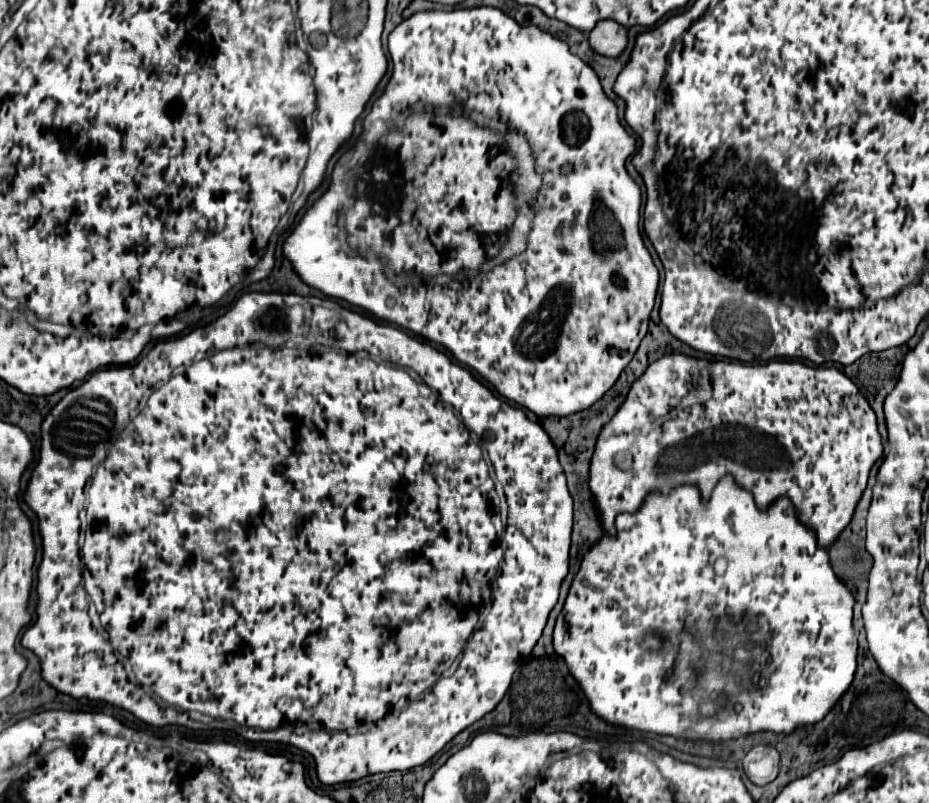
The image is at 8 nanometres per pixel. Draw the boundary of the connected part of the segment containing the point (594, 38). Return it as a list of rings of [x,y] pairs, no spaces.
[[[602,19],[588,33],[588,41],[596,53],[606,55],[606,57],[618,57],[628,43],[626,27],[622,27],[620,23],[612,19]]]

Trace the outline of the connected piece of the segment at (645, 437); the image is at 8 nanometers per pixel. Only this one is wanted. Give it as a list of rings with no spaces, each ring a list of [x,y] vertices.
[[[666,355],[666,357],[658,359],[656,363],[652,363],[646,369],[646,373],[632,385],[632,389],[626,397],[626,405],[622,405],[618,415],[600,433],[596,451],[592,457],[592,465],[590,465],[590,489],[596,497],[596,509],[600,511],[604,529],[612,531],[612,523],[614,523],[616,515],[620,511],[628,511],[628,513],[638,511],[648,491],[668,493],[678,485],[692,483],[692,485],[700,487],[702,498],[706,501],[710,498],[718,479],[724,477],[726,473],[732,473],[742,487],[746,487],[754,493],[754,499],[760,509],[764,509],[782,495],[790,497],[794,507],[806,521],[806,525],[818,533],[818,545],[830,547],[836,541],[836,537],[842,533],[842,529],[850,523],[856,503],[860,501],[860,497],[867,487],[870,469],[880,455],[882,455],[882,437],[876,429],[876,415],[874,415],[872,407],[868,405],[868,401],[864,399],[864,395],[858,391],[858,387],[836,367],[808,367],[808,365],[800,363],[800,360],[771,360],[766,365],[746,365],[746,363],[728,363],[728,361],[710,361],[708,363],[706,359],[694,359],[694,357],[686,357],[686,355]]]

